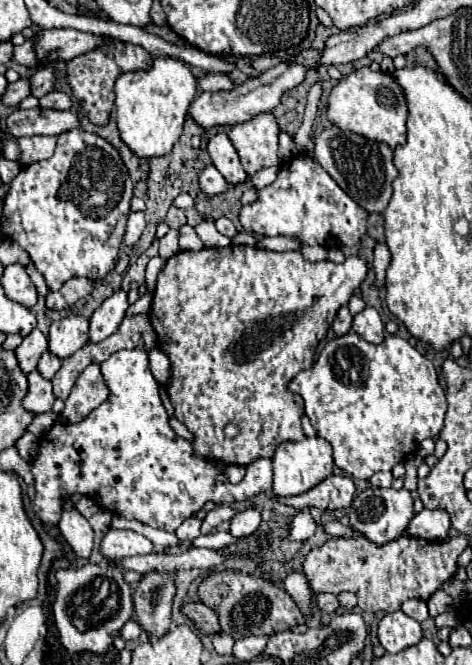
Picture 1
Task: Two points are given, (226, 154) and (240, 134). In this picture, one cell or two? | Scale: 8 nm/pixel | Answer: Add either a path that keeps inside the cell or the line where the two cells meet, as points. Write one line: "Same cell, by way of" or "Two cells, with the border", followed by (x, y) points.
Two cells, with the border (227, 130), (229, 138), (231, 139), (233, 146), (235, 146), (235, 148), (237, 149), (241, 164), (243, 165), (245, 172), (248, 174), (248, 177)

